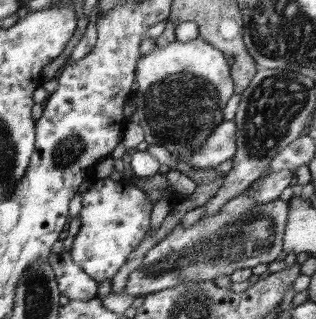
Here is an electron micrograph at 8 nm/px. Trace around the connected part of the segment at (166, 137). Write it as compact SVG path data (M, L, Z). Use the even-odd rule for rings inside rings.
M198 36L193 41L183 43L182 41L175 40L169 43L165 48L154 48L149 54L143 55L139 59L137 78L139 88L136 91L135 102L137 103L136 112L133 115L132 121L137 122L144 129L144 139L151 145L161 145L168 150L172 155L178 155L180 159L188 159L190 155L211 135L211 132L220 124L223 123L223 107L227 105L227 101L235 95L234 81L231 75L231 66L226 58L225 53L219 51L219 48L207 43L204 39Z

